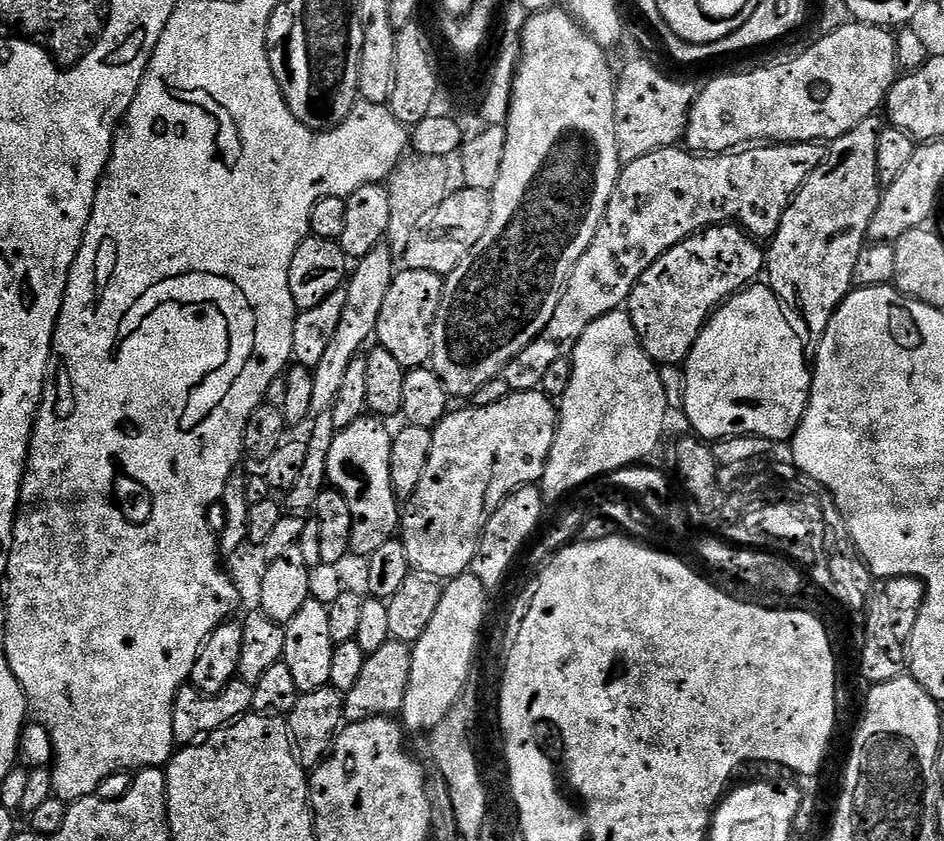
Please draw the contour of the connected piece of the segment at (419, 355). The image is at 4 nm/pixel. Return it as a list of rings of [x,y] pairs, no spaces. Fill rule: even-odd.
[[[404,268],[393,275],[390,290],[386,290],[386,298],[382,302],[382,314],[378,314],[374,336],[379,347],[390,350],[406,370],[423,368],[432,359],[432,324],[443,293],[444,280],[430,270]]]

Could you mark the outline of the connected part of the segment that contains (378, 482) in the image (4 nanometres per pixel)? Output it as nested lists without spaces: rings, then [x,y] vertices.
[[[368,414],[350,426],[339,429],[326,458],[327,483],[335,491],[343,494],[350,506],[352,515],[350,548],[353,553],[357,552],[361,558],[371,556],[374,550],[378,550],[378,546],[382,546],[382,542],[393,539],[397,535],[402,519],[402,512],[398,507],[398,501],[390,482],[390,450],[392,449],[393,433],[388,432],[387,426],[384,424],[387,423],[383,419]]]

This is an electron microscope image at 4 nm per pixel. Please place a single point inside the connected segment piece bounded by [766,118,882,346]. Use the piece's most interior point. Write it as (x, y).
(810, 261)

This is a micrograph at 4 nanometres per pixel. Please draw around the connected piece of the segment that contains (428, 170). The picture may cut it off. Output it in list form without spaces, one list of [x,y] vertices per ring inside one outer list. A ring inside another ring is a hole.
[[[408,154],[398,161],[395,170],[388,175],[386,187],[390,194],[390,226],[386,243],[391,248],[393,257],[403,257],[414,230],[418,230],[420,223],[434,210],[438,210],[438,206],[442,206],[447,198],[450,191],[448,183],[452,180],[448,166],[449,161],[442,158]]]

